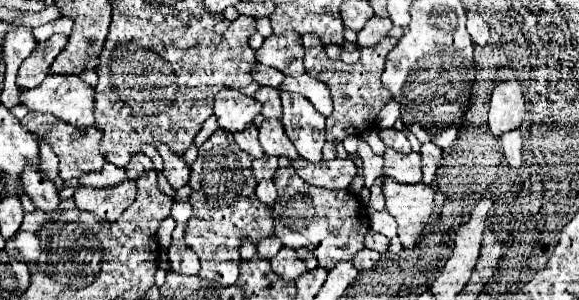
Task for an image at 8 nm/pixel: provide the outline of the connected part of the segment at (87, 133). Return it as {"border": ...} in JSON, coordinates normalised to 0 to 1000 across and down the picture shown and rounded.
{"border":[[[48,377],[41,397],[38,397],[38,417],[59,443],[69,470],[79,470],[100,537],[104,537],[104,590],[107,597],[117,597],[117,590],[142,590],[149,577],[159,577],[159,570],[173,570],[183,543],[180,517],[173,510],[169,483],[173,483],[173,463],[176,463],[176,437],[169,423],[152,423],[152,430],[138,430],[138,423],[128,423],[128,417],[117,417],[111,403],[100,403],[97,390],[86,390],[86,383],[73,383],[73,377]]]}

